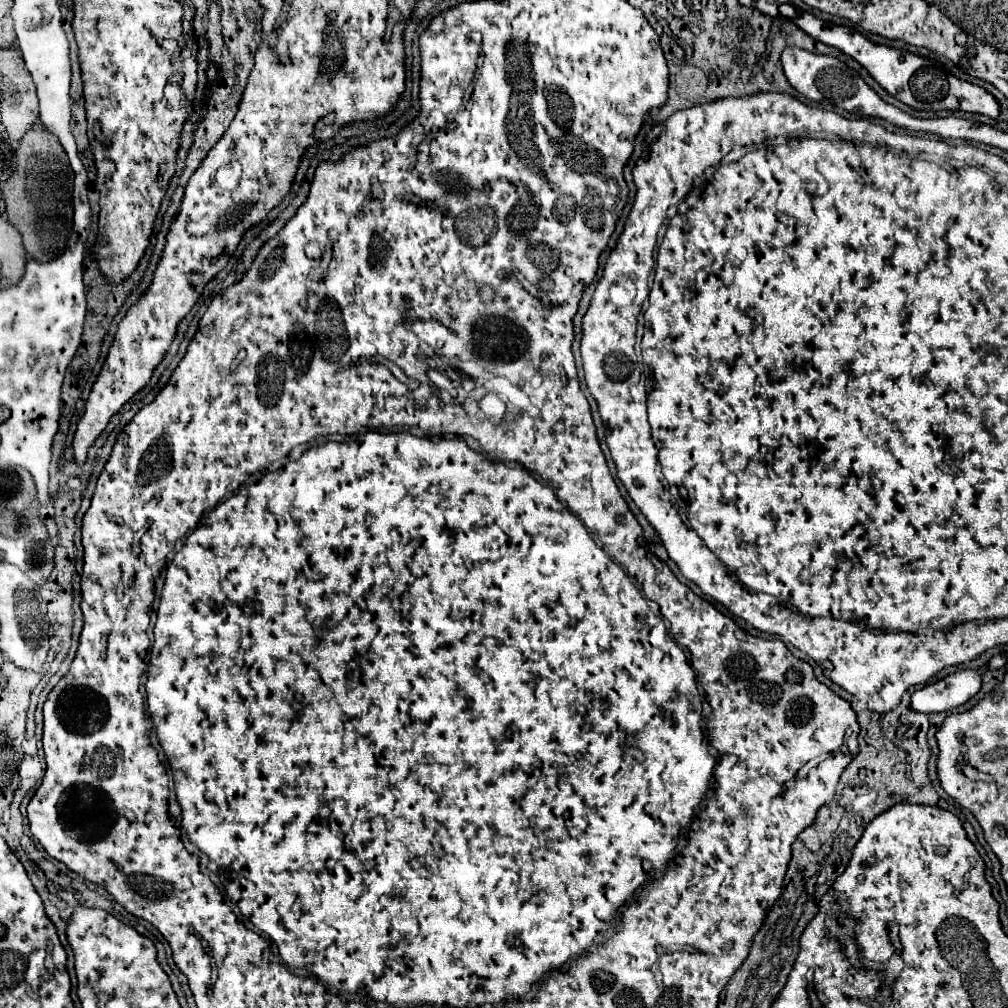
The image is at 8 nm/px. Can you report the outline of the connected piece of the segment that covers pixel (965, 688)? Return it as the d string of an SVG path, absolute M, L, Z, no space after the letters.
M961 670L933 684L927 684L921 690L915 690L911 696L911 706L913 710L923 714L947 712L973 698L981 685L982 677L979 671Z

